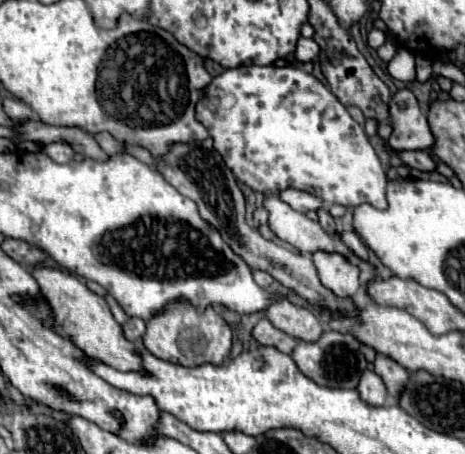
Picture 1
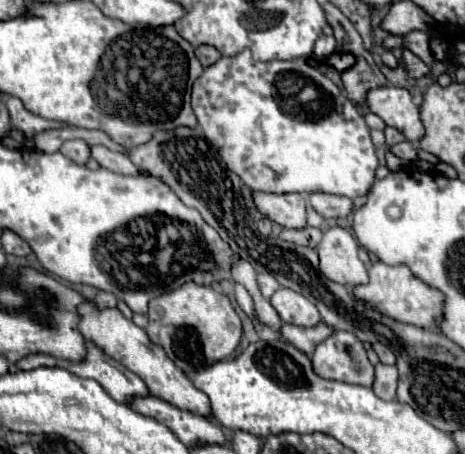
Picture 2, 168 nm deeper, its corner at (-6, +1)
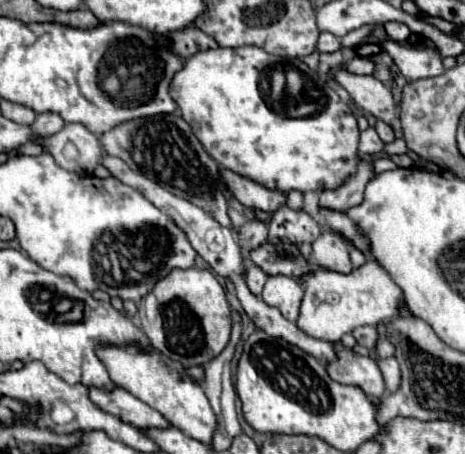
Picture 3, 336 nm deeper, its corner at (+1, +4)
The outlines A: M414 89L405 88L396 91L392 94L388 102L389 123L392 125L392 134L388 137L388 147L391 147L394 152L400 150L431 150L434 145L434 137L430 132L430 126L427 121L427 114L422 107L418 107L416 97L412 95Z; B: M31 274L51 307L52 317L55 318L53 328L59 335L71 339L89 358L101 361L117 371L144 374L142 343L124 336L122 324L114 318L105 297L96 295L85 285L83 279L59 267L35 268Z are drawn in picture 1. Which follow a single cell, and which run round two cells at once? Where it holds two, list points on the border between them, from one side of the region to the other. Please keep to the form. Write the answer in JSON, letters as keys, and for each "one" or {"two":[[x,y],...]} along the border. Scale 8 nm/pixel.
{"A":"one","B":"one"}

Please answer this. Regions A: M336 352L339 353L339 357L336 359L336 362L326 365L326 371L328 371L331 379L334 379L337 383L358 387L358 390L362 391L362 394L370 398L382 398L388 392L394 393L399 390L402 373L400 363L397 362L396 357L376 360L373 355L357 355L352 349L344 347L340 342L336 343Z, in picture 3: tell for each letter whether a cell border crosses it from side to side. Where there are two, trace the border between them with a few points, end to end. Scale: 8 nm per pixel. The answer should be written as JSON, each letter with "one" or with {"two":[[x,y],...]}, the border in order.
{"A":{"two":[[378,360],[377,364],[387,392]]}}

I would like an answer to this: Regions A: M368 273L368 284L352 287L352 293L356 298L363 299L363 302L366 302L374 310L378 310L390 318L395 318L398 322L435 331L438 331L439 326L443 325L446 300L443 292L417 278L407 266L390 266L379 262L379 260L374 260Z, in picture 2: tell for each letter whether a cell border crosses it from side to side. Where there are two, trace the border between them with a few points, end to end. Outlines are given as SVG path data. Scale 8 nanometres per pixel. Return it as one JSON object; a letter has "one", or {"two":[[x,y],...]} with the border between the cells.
{"A":"one"}

